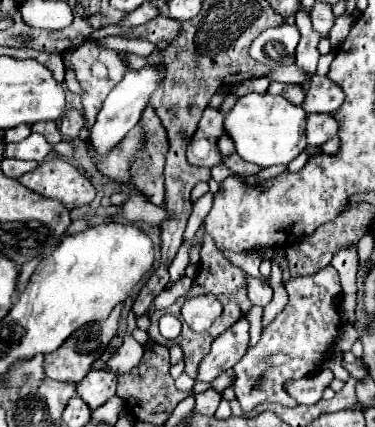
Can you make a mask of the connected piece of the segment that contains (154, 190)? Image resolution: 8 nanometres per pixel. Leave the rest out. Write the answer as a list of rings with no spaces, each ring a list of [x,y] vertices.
[[[146,107],[140,125],[146,133],[146,151],[134,161],[132,165],[132,181],[136,187],[148,197],[150,203],[162,207],[164,205],[164,159],[168,151],[168,139],[166,131],[160,125],[160,119],[152,111],[152,107]]]

